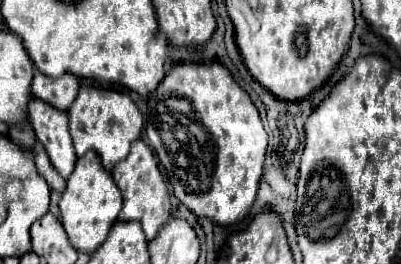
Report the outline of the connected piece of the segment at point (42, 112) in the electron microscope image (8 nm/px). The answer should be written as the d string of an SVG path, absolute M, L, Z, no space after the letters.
M31 98L27 104L27 116L35 140L45 148L55 170L67 180L77 162L77 154L69 136L67 112L61 112L55 106L49 106L37 98Z

